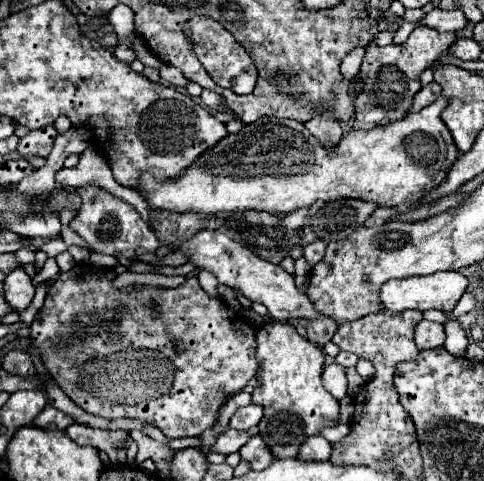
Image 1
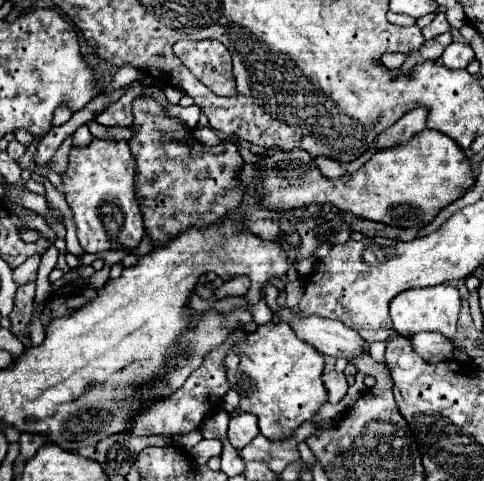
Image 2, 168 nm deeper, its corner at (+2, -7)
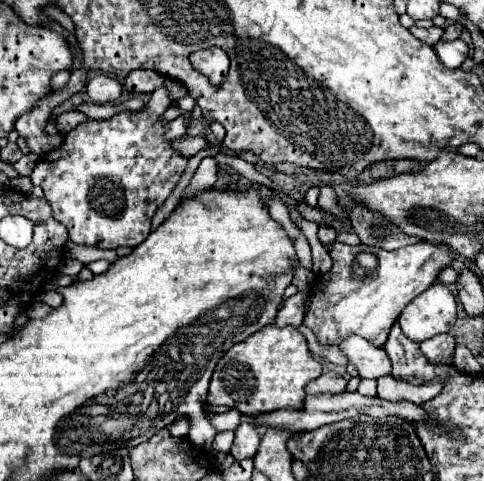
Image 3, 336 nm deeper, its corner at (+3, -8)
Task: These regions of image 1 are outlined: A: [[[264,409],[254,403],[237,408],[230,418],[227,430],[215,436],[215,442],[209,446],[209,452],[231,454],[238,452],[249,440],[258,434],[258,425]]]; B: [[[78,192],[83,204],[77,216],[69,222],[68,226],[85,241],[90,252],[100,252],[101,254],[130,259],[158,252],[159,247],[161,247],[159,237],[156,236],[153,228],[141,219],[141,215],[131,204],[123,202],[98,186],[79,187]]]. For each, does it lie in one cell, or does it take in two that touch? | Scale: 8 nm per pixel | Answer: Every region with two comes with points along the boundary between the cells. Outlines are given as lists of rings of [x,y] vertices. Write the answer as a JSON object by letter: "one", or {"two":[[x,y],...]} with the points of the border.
{"A":{"two":[[227,427],[239,430],[257,427]]},"B":"one"}

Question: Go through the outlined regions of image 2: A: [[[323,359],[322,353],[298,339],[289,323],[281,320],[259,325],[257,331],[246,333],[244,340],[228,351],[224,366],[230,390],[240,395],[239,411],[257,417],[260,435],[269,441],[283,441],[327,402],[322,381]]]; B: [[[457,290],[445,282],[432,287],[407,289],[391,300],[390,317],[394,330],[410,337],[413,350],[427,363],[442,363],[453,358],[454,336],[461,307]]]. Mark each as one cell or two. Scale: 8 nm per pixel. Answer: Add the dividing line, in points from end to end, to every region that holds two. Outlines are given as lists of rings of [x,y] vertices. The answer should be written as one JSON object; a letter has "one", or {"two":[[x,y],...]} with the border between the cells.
{"A":"one","B":{"two":[[409,336],[421,331],[437,331],[453,340]]}}

